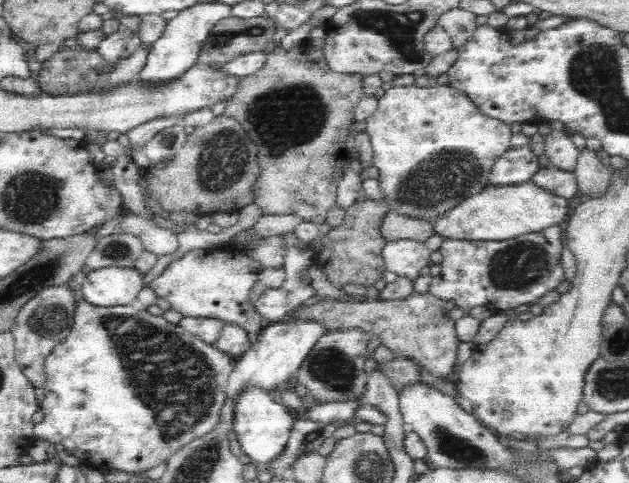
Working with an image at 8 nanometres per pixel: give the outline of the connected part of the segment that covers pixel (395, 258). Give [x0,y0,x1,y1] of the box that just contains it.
[382,240,431,282]

